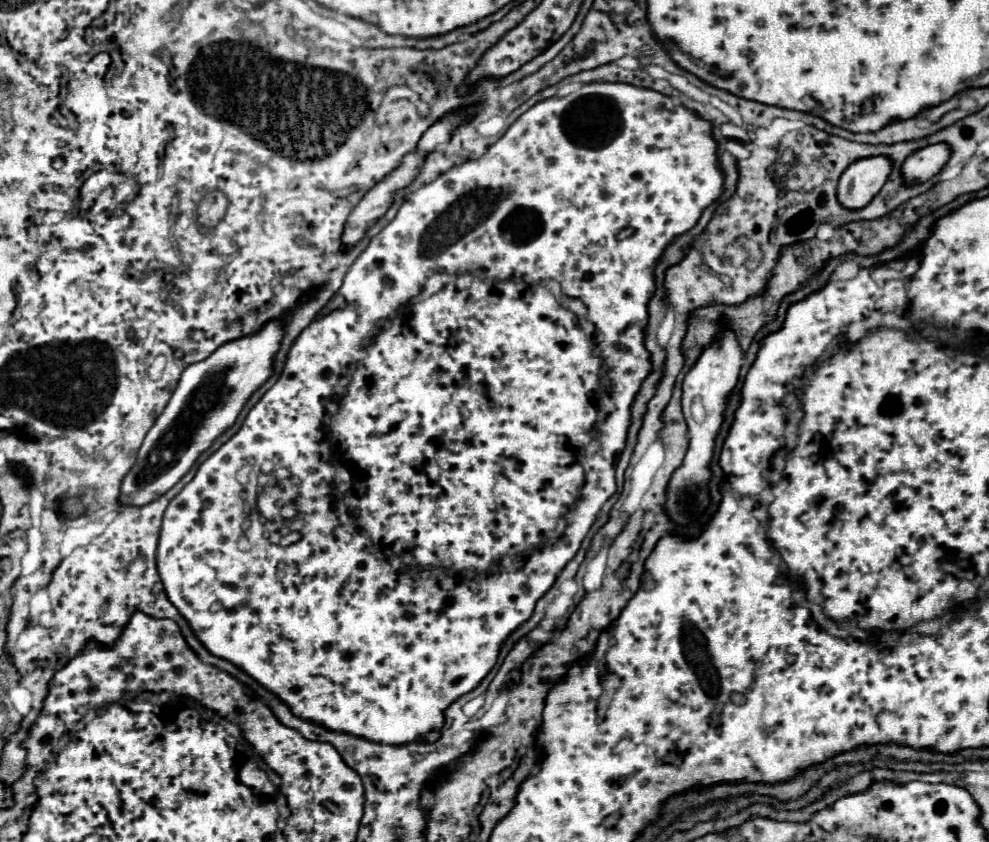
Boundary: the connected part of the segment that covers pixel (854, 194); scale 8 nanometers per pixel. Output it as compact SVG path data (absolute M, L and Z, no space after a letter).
M884 155L854 161L840 177L838 201L848 209L860 209L872 201L892 173L892 159Z

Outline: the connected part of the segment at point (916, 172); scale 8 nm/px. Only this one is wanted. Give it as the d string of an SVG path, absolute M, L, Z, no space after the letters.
M944 143L926 145L918 149L902 165L904 181L910 185L910 183L920 183L934 177L948 163L950 155L952 155L952 149L948 149L948 145Z

